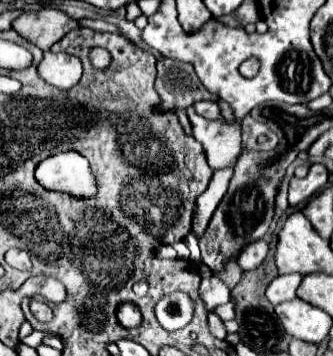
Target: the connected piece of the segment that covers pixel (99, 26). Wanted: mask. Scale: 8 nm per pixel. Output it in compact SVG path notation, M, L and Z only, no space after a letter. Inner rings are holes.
M78 19L78 25L80 25L80 27L90 27L90 29L96 31L96 33L114 33L114 35L126 37L116 25L112 25L112 23L108 23L108 21L102 21L102 19Z

